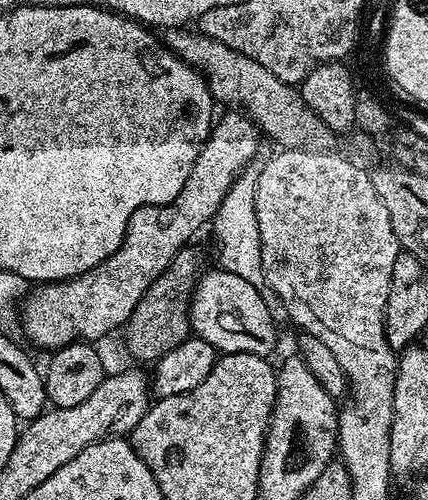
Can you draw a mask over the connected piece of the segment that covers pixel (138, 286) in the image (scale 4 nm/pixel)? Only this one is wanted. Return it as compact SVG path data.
M228 109L224 116L215 120L212 133L202 145L198 161L190 169L190 177L186 177L186 185L172 203L163 203L161 207L139 207L130 217L128 228L124 234L122 245L106 261L102 261L94 269L76 275L72 279L62 279L55 283L41 283L33 286L25 294L18 307L18 327L36 347L55 349L65 347L67 343L77 341L97 341L111 331L119 332L127 322L134 307L141 301L151 283L159 277L164 269L175 259L175 255L193 242L192 238L200 230L211 224L212 218L227 191L234 185L237 176L245 169L259 149L261 132L255 123L240 109Z

